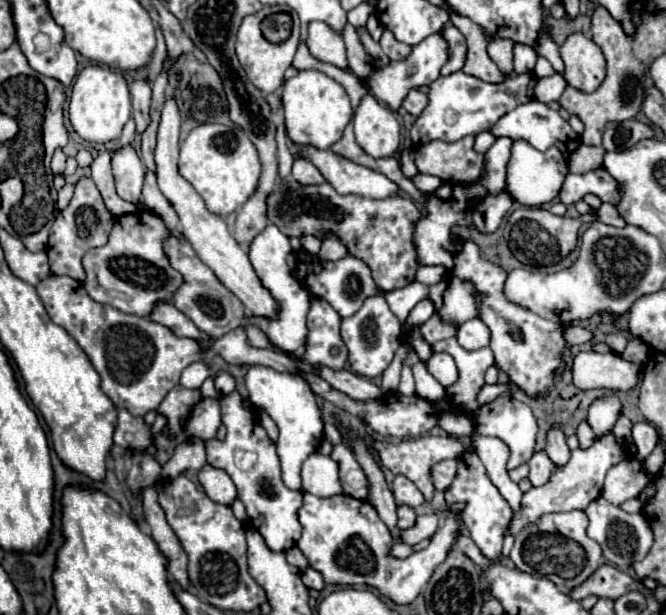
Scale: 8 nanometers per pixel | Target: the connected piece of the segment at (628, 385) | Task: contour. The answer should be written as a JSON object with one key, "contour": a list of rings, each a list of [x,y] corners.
{"contour":[[[580,351],[572,361],[572,381],[578,389],[630,391],[640,381],[640,367],[614,353]]]}

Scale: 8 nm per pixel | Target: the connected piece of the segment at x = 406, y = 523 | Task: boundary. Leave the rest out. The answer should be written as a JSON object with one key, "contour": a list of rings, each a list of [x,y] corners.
{"contour":[[[398,505],[398,527],[408,529],[410,525],[414,525],[414,521],[416,521],[414,509],[408,505]]]}

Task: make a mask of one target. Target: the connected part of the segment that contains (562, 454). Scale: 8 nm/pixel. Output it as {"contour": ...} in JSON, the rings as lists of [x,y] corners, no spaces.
{"contour":[[[552,425],[548,429],[548,443],[546,443],[546,453],[552,459],[554,465],[566,465],[570,459],[570,449],[566,445],[566,435],[560,425]]]}

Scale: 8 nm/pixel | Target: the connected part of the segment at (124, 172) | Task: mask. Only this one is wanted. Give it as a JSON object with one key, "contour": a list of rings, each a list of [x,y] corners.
{"contour":[[[124,145],[112,151],[112,173],[118,195],[130,203],[138,203],[146,167],[132,145]]]}

